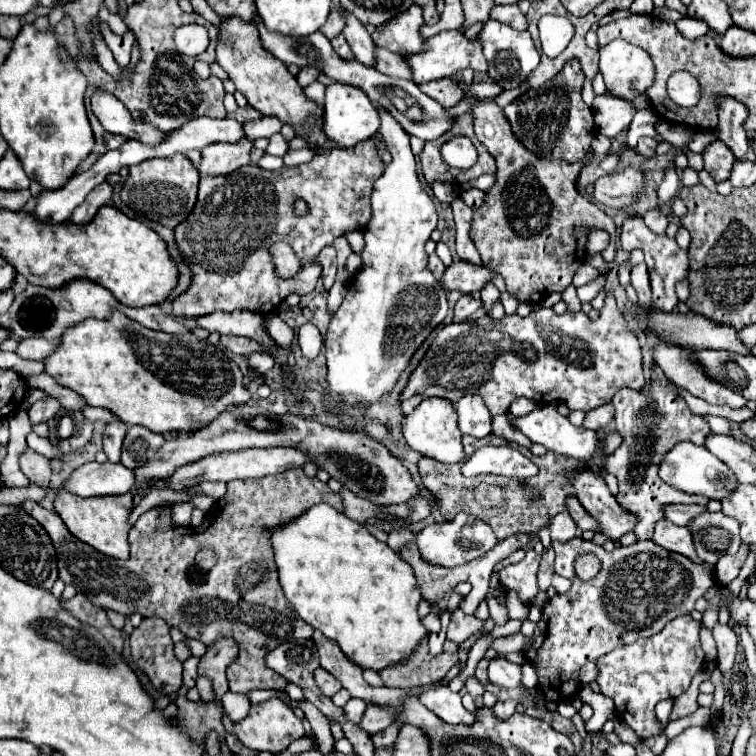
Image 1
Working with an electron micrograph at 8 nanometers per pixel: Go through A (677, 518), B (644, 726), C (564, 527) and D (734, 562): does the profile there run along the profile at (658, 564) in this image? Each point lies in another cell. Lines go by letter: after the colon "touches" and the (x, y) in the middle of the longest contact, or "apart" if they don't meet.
A: apart
B: touches (643, 637)
C: touches (567, 541)
D: touches (714, 574)

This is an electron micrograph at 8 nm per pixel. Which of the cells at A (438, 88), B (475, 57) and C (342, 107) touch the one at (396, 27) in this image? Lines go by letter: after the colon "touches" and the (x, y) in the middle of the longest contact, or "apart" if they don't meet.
A: apart
B: touches (417, 52)
C: apart

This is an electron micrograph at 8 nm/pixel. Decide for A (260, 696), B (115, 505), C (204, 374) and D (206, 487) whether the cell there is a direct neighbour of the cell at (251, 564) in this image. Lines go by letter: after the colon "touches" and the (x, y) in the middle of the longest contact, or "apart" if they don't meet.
A: touches (263, 688)
B: touches (92, 546)
C: apart
D: touches (225, 492)

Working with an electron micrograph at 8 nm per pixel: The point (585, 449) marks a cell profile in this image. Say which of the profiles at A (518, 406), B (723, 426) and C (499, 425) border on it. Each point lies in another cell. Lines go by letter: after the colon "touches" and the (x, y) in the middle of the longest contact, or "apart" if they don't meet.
A: touches (523, 414)
B: apart
C: touches (517, 429)

